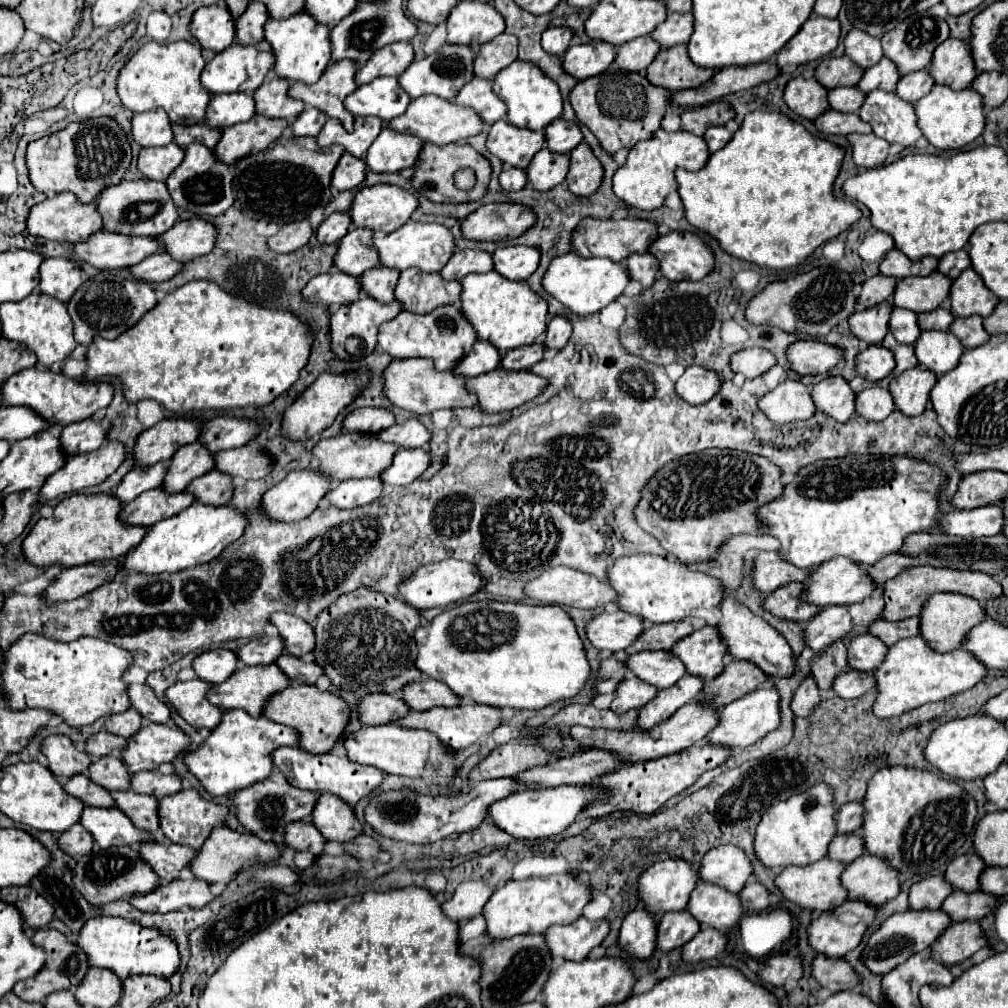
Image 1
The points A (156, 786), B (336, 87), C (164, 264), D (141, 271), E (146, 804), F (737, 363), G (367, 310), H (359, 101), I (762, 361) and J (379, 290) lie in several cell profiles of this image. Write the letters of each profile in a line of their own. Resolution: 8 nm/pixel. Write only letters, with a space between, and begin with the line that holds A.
A
B
C D
E
F I
G
H
J

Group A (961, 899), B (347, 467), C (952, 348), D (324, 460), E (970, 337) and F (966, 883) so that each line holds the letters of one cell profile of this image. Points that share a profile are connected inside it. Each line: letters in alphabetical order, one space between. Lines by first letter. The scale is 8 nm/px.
A
B D
C
E
F

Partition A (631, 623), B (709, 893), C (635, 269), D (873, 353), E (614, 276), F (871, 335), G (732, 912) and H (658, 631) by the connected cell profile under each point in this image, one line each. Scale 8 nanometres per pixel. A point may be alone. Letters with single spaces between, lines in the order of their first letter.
A
B G
C
D
E
F
H

